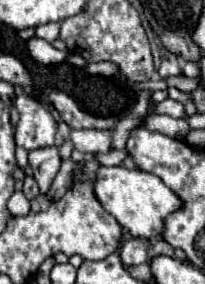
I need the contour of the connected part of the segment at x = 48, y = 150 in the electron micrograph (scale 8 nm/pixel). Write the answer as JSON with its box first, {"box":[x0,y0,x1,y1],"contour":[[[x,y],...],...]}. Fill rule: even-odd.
{"box":[29,147,61,195],"contour":[[[41,147],[41,149],[29,151],[29,165],[33,169],[35,181],[39,183],[41,193],[45,195],[61,167],[61,157],[57,147]]]}

